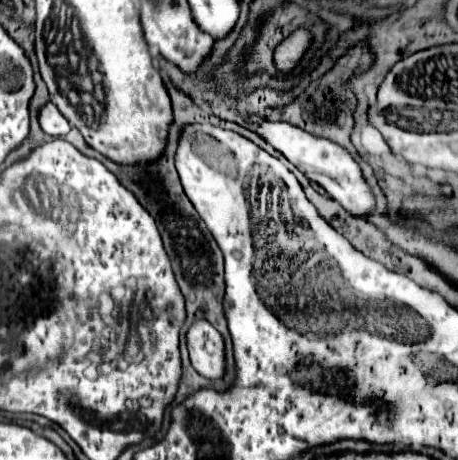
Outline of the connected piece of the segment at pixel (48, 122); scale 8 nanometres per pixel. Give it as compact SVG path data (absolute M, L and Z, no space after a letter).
M47 103L41 109L41 113L39 113L39 125L51 137L65 137L71 131L69 121L61 115L61 111L53 103Z

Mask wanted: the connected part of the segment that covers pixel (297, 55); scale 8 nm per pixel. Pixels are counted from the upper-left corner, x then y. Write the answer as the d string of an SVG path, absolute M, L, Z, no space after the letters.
M303 29L295 31L291 37L287 37L277 49L275 49L275 63L277 67L287 73L295 67L295 63L301 59L301 55L305 53L305 49L311 43L311 35Z

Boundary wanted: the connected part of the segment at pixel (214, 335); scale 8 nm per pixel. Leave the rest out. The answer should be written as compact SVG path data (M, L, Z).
M195 319L187 331L187 347L197 373L209 379L223 375L225 345L221 333L213 325L205 323L203 319Z

